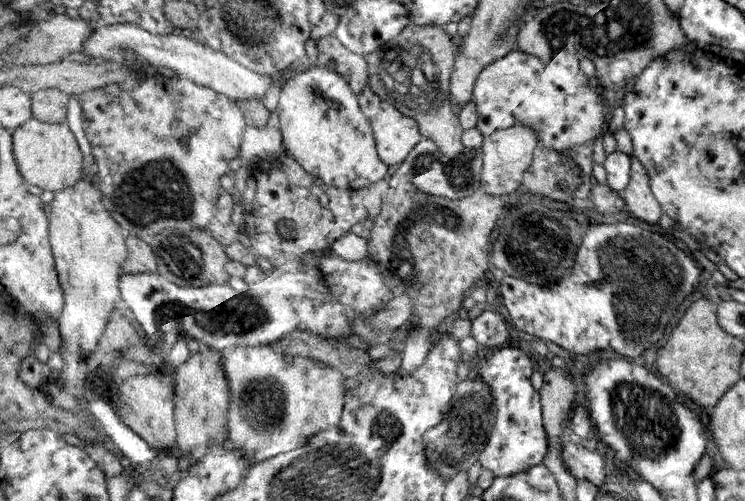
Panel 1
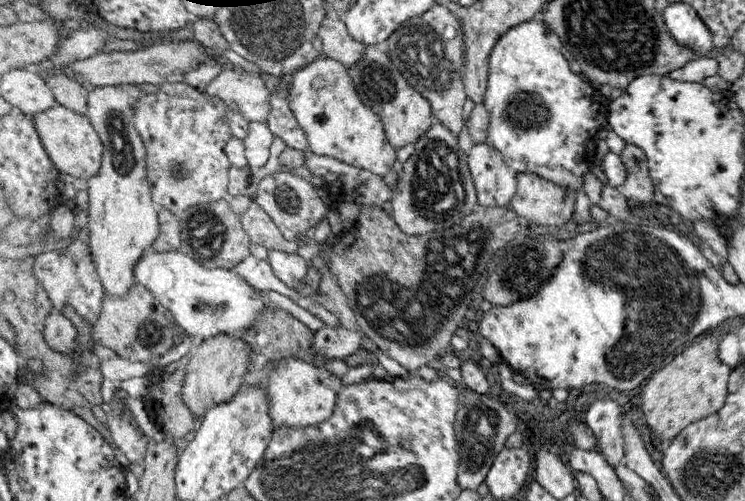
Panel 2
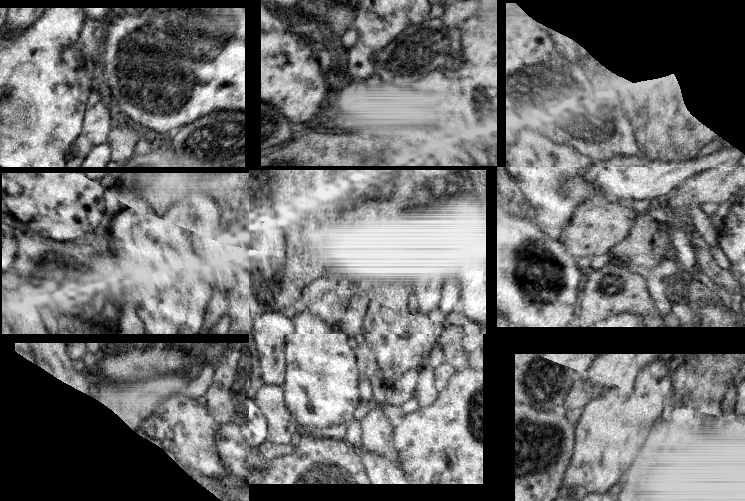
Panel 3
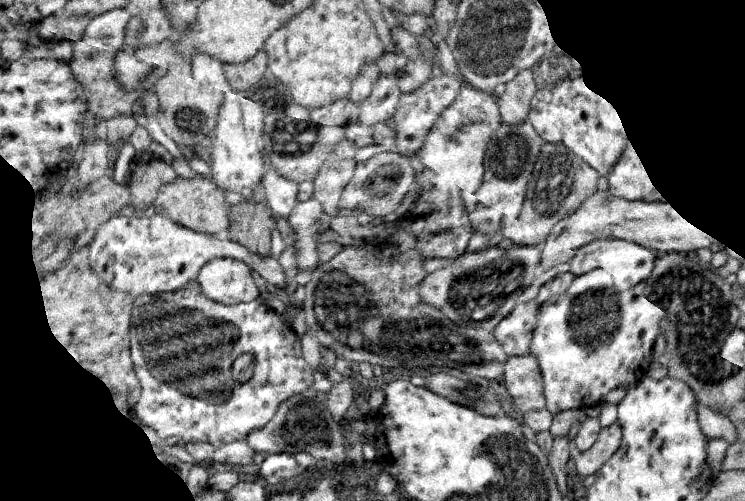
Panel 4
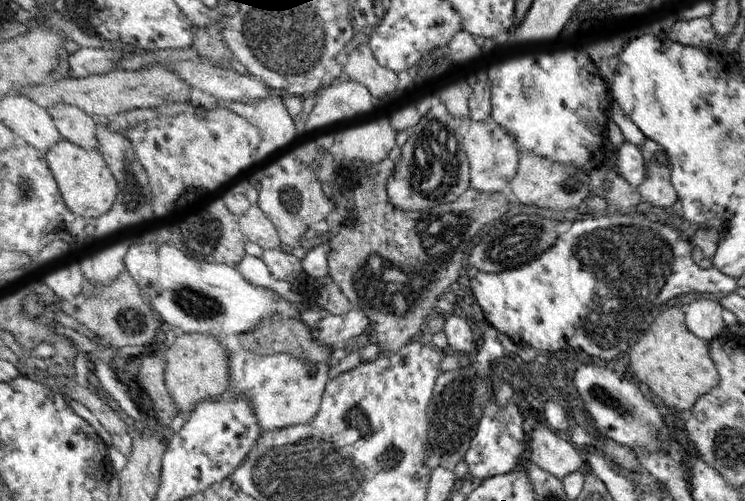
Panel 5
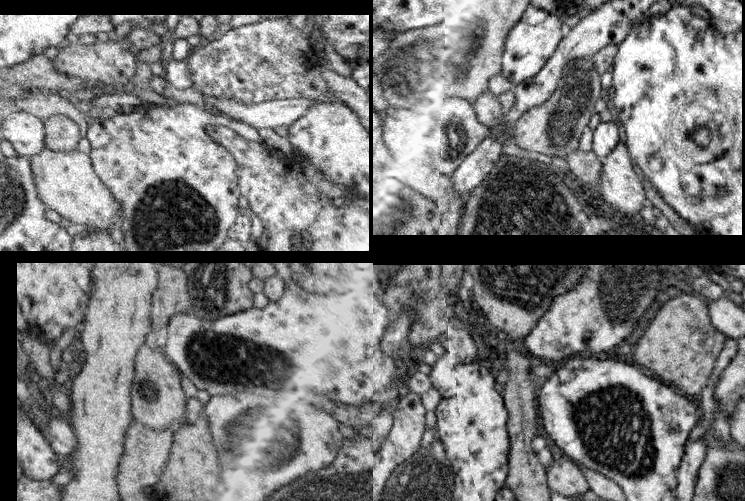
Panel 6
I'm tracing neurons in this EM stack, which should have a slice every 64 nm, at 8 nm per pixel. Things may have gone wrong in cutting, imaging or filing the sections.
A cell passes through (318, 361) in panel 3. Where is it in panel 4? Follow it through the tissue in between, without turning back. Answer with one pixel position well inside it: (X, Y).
(454, 156)

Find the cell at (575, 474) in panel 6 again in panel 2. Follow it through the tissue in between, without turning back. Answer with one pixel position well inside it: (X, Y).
(552, 475)

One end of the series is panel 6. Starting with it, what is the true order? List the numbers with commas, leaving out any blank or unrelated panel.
6, 1, 3, 5, 2, 4

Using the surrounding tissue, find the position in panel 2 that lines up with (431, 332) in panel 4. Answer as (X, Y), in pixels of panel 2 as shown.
(447, 255)

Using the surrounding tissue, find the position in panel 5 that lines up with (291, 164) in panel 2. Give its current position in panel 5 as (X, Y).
(297, 158)

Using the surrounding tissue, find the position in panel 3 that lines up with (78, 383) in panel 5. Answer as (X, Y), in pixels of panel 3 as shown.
(698, 268)

